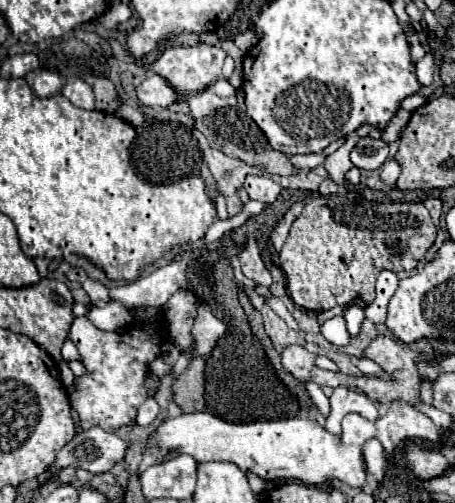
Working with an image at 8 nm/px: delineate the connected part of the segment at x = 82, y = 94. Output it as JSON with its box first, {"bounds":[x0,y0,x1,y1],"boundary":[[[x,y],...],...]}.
{"bounds":[61,77,95,109],"boundary":[[[79,77],[71,79],[63,91],[61,91],[75,107],[81,107],[81,109],[95,109],[95,95],[93,95],[93,89]]]}

